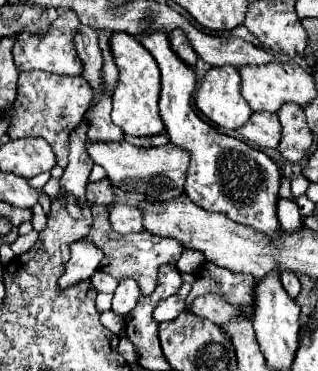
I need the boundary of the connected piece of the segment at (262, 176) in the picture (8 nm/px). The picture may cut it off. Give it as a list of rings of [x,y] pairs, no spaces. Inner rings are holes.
[[[162,31],[142,35],[140,43],[152,53],[160,67],[162,91],[160,91],[160,119],[164,123],[170,141],[190,153],[190,165],[186,171],[184,193],[202,209],[212,213],[224,213],[228,219],[254,227],[256,231],[276,239],[280,223],[276,217],[276,203],[280,191],[282,173],[276,163],[262,151],[246,145],[244,141],[224,135],[210,127],[192,109],[192,93],[196,91],[194,69],[182,63],[170,49],[168,35]]]

